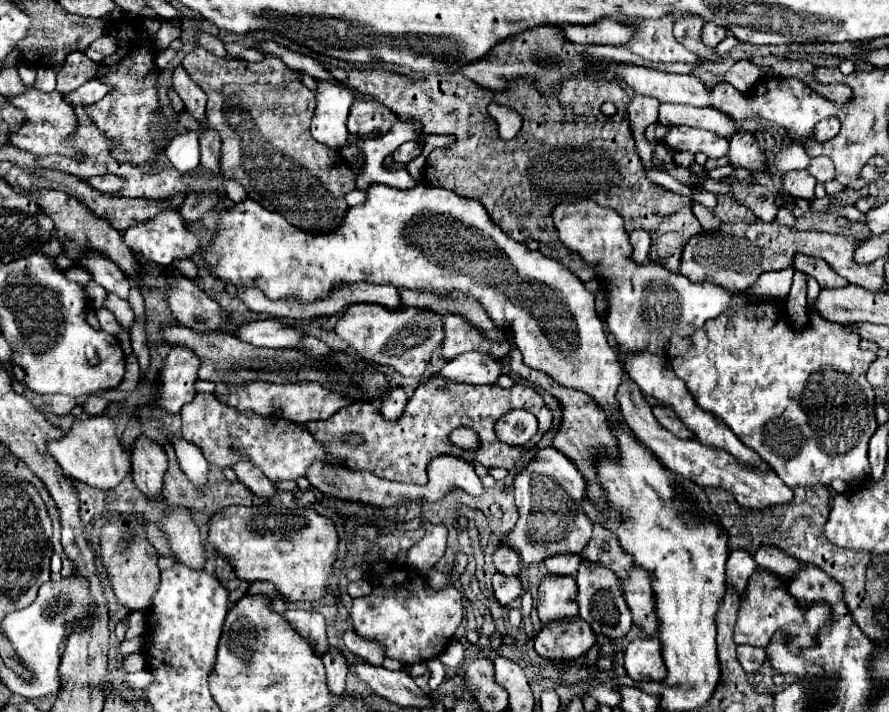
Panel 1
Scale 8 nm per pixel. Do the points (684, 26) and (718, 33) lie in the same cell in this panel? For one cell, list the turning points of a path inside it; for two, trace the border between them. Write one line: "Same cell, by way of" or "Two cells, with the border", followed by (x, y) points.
Two cells, with the border (704, 22), (704, 27), (701, 33), (701, 41), (705, 45), (707, 45), (707, 47), (716, 48)

